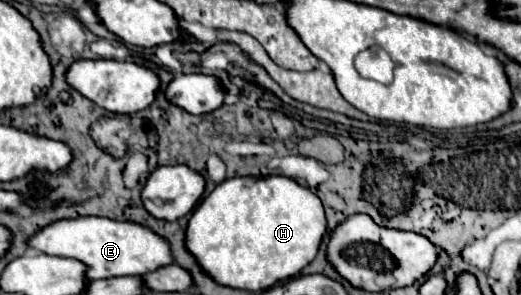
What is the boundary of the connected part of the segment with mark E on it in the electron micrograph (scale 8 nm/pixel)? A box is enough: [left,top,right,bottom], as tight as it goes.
[27,217,173,279]

